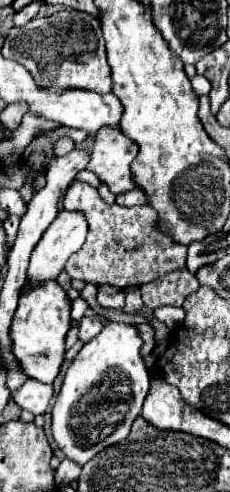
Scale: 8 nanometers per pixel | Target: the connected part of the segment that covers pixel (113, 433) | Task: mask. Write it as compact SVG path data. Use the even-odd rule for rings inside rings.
M107 323L97 337L93 337L89 343L83 345L83 349L77 353L71 367L67 369L61 391L51 409L51 431L59 449L73 463L85 465L99 451L115 445L117 441L123 441L129 435L129 429L133 421L137 419L137 415L141 413L143 401L149 393L149 371L143 365L143 359L139 353L141 345L143 341L133 325Z

